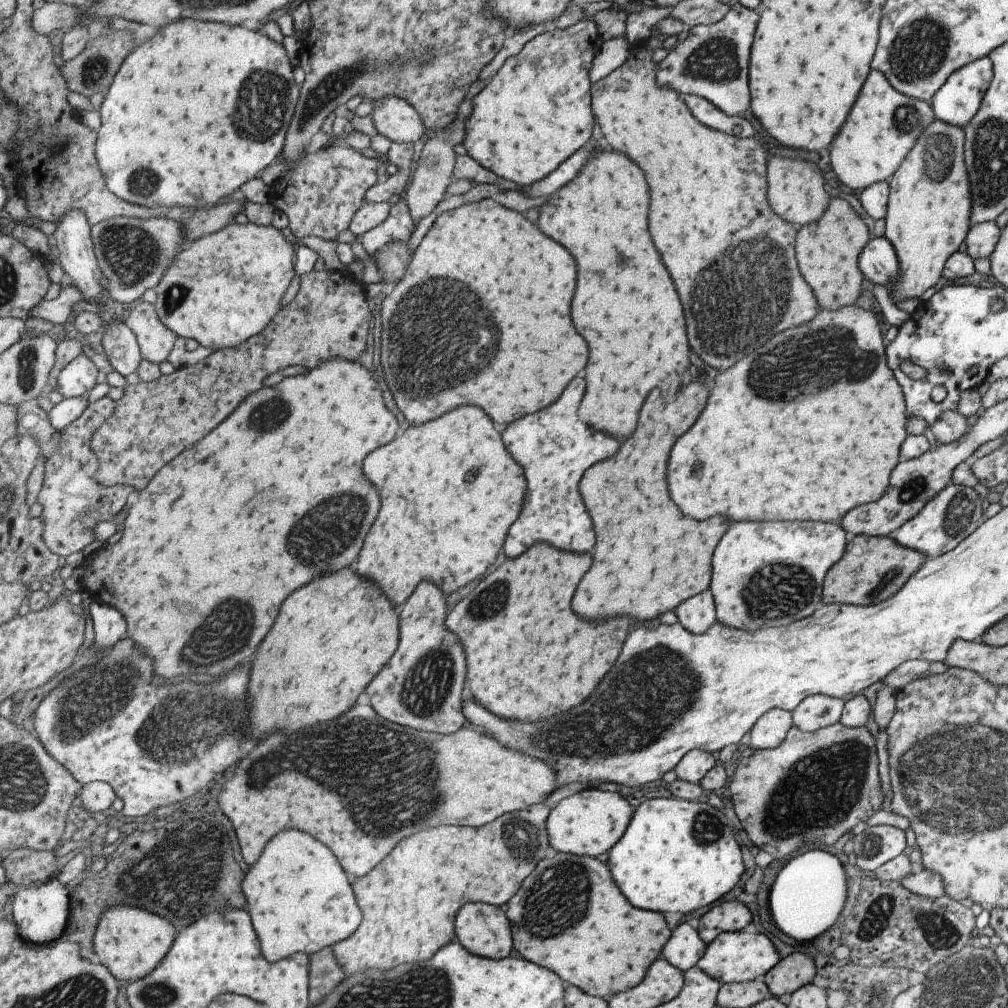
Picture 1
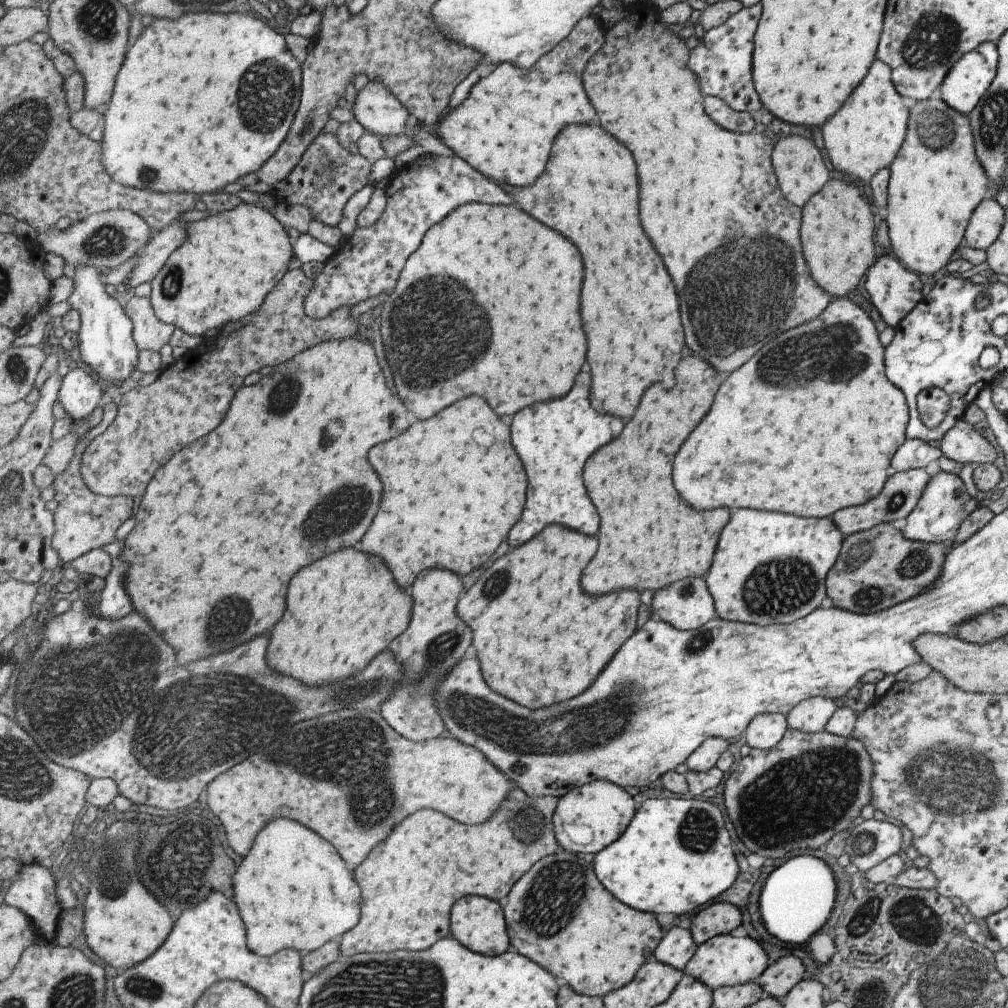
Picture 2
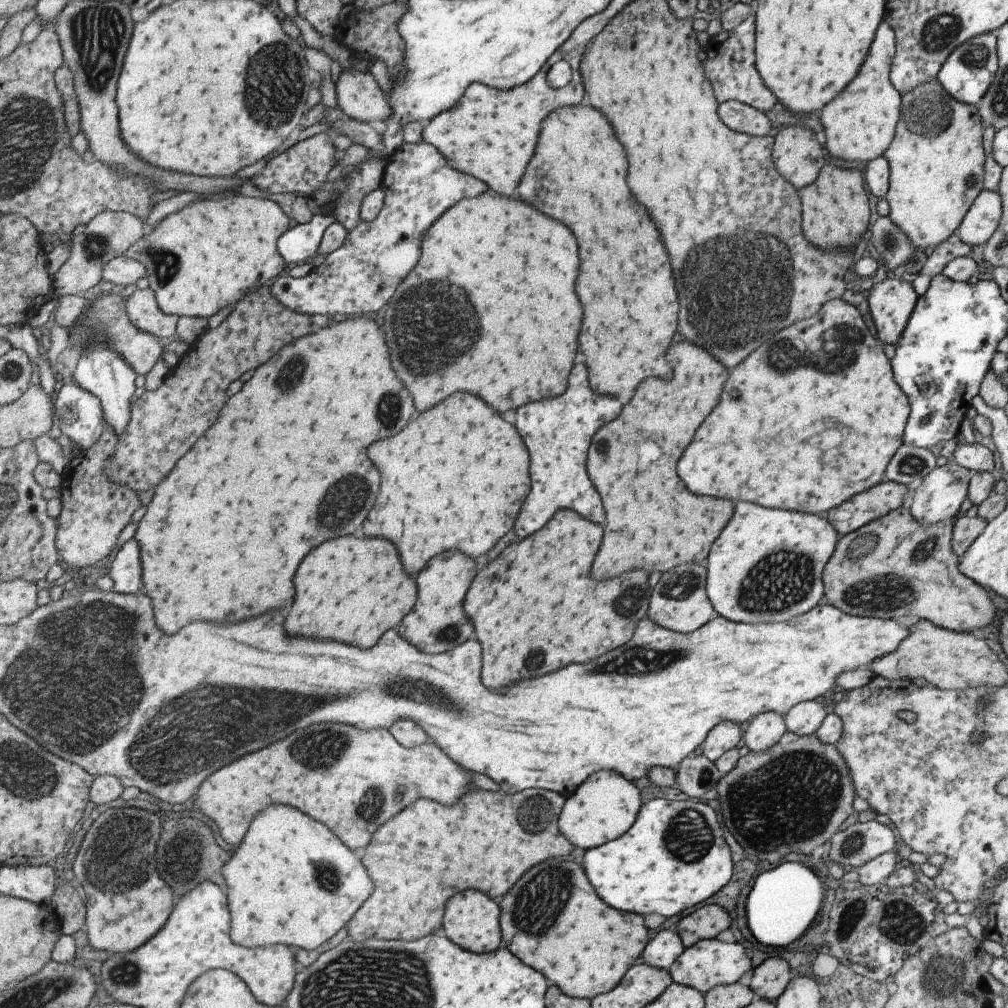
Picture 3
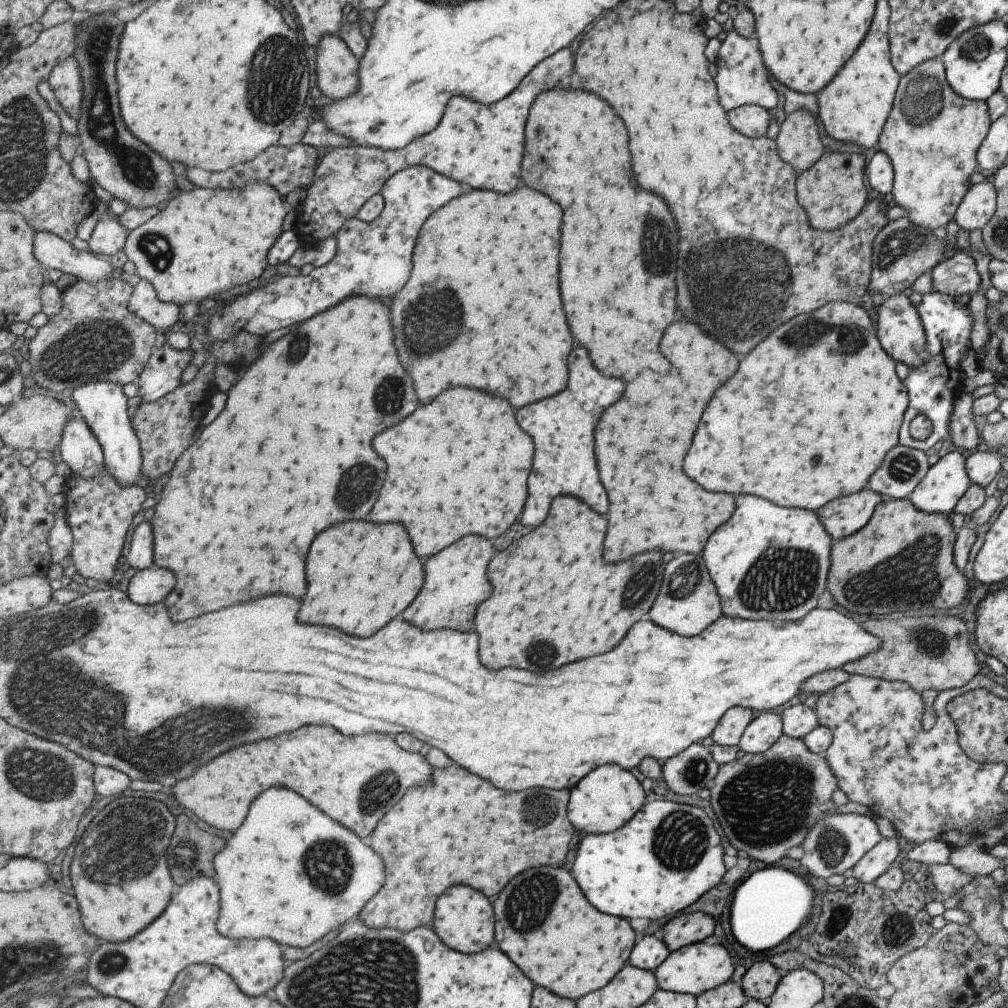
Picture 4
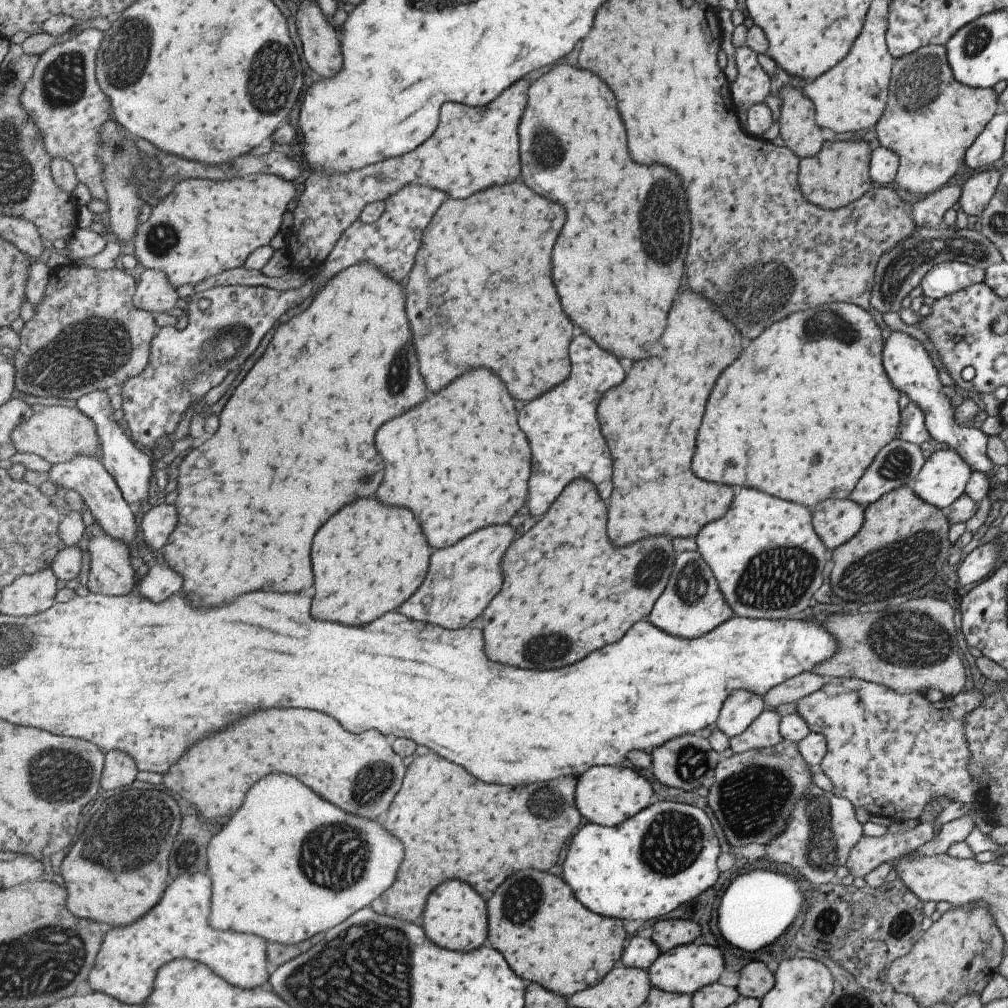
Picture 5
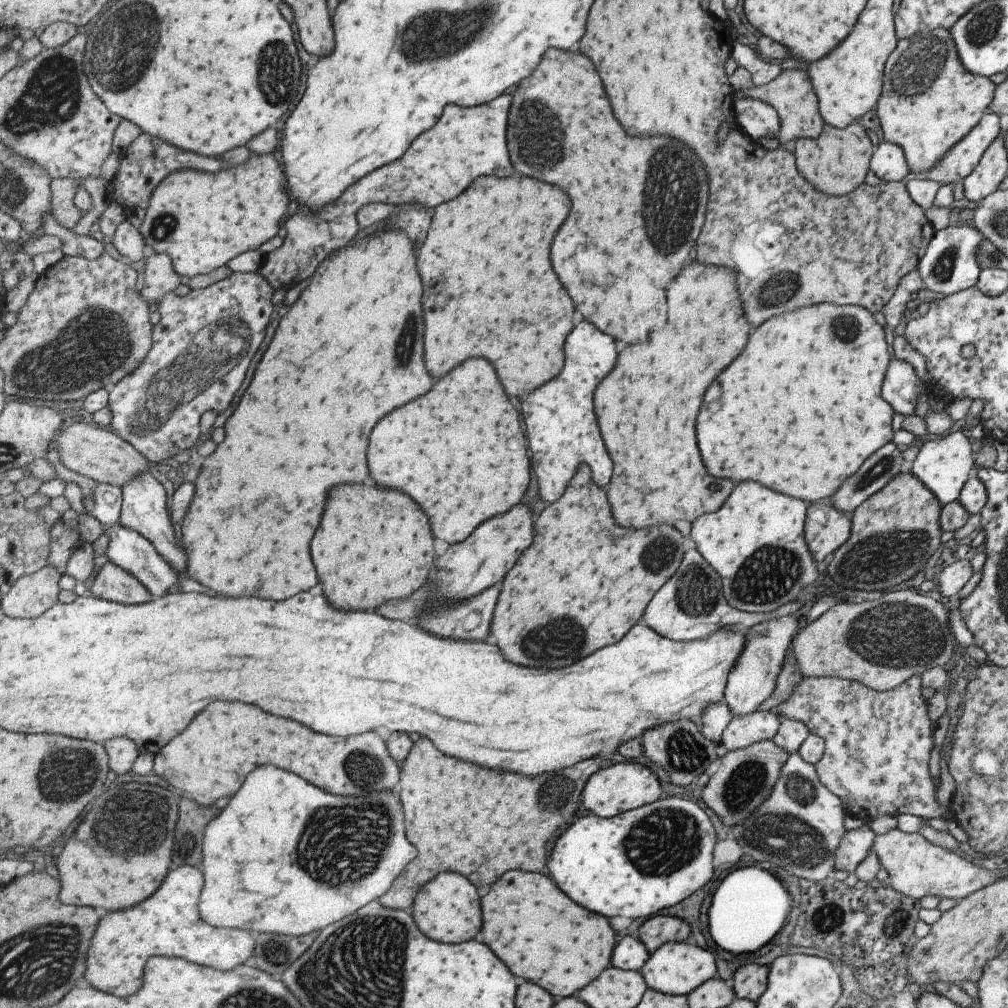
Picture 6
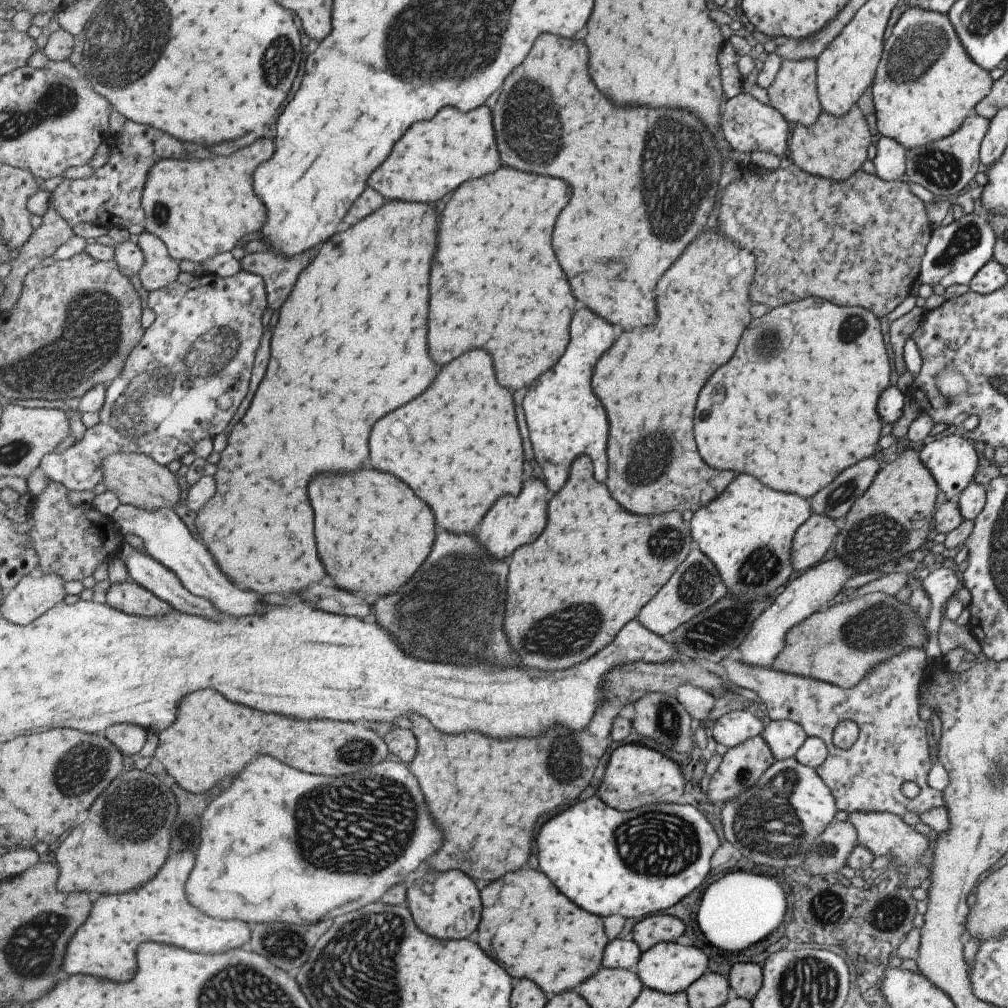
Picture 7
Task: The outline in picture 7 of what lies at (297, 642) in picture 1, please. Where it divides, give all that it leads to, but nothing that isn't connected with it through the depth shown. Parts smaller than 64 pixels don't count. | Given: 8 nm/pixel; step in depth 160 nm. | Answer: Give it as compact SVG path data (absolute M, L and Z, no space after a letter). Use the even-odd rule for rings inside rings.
M363 468L353 474L323 474L313 480L309 486L313 508L317 510L317 544L321 558L337 578L339 588L361 590L369 596L395 594L397 586L401 588L427 560L433 550L437 536L437 522L431 506L423 502L403 480L379 472L375 468Z

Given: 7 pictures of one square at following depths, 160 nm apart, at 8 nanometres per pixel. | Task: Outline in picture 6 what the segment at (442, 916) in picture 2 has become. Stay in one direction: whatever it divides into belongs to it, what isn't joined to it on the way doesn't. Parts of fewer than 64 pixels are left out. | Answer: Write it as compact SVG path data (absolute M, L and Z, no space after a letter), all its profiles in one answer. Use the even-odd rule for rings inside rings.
M421 738L415 748L413 748L413 754L409 754L407 762L405 762L405 768L403 768L403 774L401 774L401 800L405 804L405 810L407 810L407 830L409 830L409 838L413 838L413 844L419 846L421 854L417 860L413 860L409 864L409 870L405 870L405 874L401 874L401 878L397 880L397 886L393 886L393 890L389 890L389 894L385 894L385 898L381 898L381 904L389 906L389 908L399 908L399 910L405 910L405 908L411 908L415 904L417 893L424 888L423 884L433 880L439 872L443 870L455 870L455 872L461 872L465 874L473 884L495 884L505 872L509 870L527 870L527 872L541 872L545 866L547 866L547 844L553 836L559 836L563 834L574 822L575 816L577 816L577 810L579 810L579 804L581 804L581 797L584 795L583 790L586 789L590 778L599 772L603 767L603 760L599 758L589 758L589 760L583 760L579 762L577 766L571 766L571 768L565 768L561 772L545 772L541 776L523 776L523 774L515 774L515 772L497 772L497 770L489 770L489 768L483 768L483 766L477 766L473 762L465 762L465 760L459 760L459 758L445 758L437 748L435 744L429 740L429 738Z

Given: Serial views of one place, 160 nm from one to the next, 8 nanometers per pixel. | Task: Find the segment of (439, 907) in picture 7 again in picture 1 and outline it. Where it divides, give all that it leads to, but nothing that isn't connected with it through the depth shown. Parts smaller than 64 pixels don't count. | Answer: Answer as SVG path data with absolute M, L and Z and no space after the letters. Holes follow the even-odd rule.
M475 902L465 906L461 914L457 914L457 938L459 942L473 954L485 958L501 960L515 955L513 944L512 922L503 908L485 902Z

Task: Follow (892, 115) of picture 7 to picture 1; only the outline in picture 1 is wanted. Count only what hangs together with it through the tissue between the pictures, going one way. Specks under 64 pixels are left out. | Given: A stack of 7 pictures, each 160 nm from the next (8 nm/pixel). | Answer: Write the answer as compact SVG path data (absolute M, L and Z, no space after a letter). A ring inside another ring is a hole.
M934 118L887 181L883 237L891 243L898 262L898 278L890 283L889 296L904 301L933 286L947 258L963 247L972 205L964 165L964 129Z

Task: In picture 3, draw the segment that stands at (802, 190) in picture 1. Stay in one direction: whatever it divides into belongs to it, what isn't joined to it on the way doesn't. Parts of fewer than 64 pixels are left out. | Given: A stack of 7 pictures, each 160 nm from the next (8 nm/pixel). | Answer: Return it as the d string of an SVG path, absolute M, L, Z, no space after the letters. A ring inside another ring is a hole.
M787 125L784 126L775 136L772 144L771 153L775 168L778 173L793 185L795 190L799 190L802 186L811 184L819 169L824 165L823 149L815 139L815 133L811 129L803 126Z

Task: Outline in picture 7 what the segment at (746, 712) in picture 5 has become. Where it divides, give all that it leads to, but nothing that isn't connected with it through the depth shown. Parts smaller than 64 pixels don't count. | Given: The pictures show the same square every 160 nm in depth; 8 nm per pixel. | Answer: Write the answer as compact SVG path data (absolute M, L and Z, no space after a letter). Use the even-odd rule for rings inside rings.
M835 556L829 560L820 560L815 566L796 573L770 606L751 622L749 632L745 634L745 638L741 640L741 644L737 646L731 657L735 657L737 662L743 662L745 666L771 669L771 662L785 648L785 634L793 626L809 618L811 614L825 609L827 602L839 593L843 584L853 576L855 572L849 566L845 566L841 558L835 558Z

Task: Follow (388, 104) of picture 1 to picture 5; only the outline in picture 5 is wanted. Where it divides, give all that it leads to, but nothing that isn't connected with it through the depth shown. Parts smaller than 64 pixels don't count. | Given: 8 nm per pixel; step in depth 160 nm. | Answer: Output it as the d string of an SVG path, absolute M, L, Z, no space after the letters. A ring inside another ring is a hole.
M303 1L298 6L294 20L310 68L321 77L335 76L344 64L344 50L339 30L331 26L328 15L324 13L317 1Z

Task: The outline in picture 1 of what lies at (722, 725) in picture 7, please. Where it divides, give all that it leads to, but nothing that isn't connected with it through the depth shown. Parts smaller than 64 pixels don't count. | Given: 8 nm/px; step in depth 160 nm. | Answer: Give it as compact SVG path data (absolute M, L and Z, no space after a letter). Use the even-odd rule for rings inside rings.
M769 709L755 721L742 745L749 746L752 750L772 749L785 738L791 727L789 711Z

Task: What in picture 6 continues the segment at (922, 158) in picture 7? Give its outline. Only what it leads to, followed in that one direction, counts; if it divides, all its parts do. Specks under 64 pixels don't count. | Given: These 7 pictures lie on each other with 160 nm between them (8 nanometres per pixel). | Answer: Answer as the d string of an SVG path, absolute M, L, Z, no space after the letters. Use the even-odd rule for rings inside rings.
M985 112L963 138L940 156L936 165L917 177L952 187L957 180L963 180L976 167L985 148L995 140L999 132L999 117Z

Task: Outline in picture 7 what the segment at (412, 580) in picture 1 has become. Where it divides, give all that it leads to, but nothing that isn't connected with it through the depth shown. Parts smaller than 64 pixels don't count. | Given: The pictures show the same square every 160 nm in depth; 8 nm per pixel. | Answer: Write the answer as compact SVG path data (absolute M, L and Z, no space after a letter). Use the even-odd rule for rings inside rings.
M481 348L463 354L441 370L437 382L425 390L421 398L415 398L393 414L381 418L381 422L373 428L371 458L377 470L391 472L417 490L417 494L433 506L437 524L449 532L475 533L485 514L501 496L519 496L525 482L523 440L517 424L513 394L497 382L491 354Z

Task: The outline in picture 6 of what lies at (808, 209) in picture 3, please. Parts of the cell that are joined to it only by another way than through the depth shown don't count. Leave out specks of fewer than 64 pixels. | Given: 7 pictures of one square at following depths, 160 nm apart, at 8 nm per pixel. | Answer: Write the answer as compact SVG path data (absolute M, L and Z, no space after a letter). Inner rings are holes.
M855 119L842 129L825 124L819 136L814 139L798 138L793 146L796 169L814 189L829 196L841 196L850 193L863 183L868 171L868 162L874 151L865 133L861 120Z

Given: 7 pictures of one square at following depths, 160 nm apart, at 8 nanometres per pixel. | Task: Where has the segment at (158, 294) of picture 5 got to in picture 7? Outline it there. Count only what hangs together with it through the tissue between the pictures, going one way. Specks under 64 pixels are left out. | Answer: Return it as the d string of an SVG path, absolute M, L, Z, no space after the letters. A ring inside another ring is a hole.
M144 228L136 240L146 257L145 265L140 273L141 285L149 294L177 282L181 268L180 262L173 260L167 246L159 236L147 232Z

